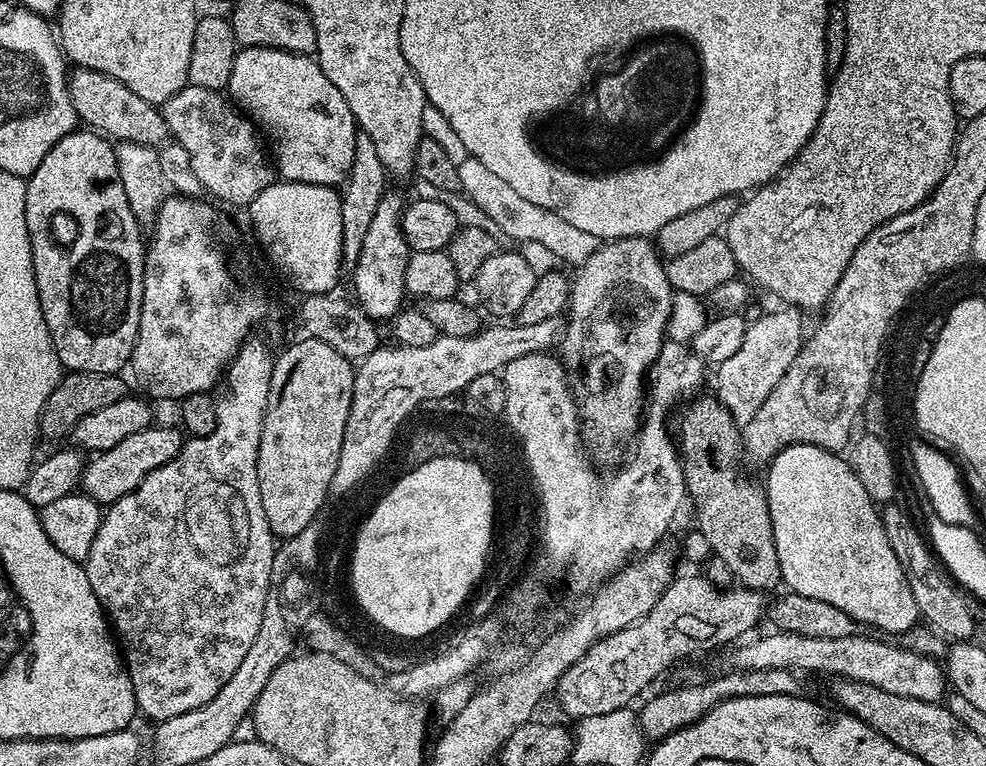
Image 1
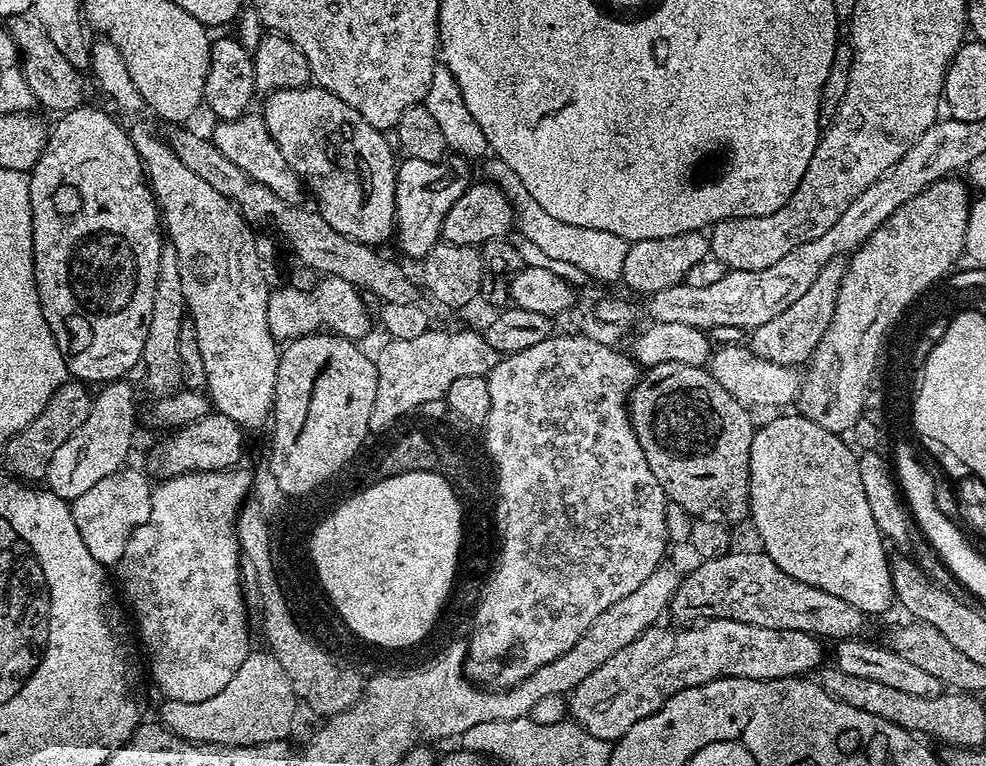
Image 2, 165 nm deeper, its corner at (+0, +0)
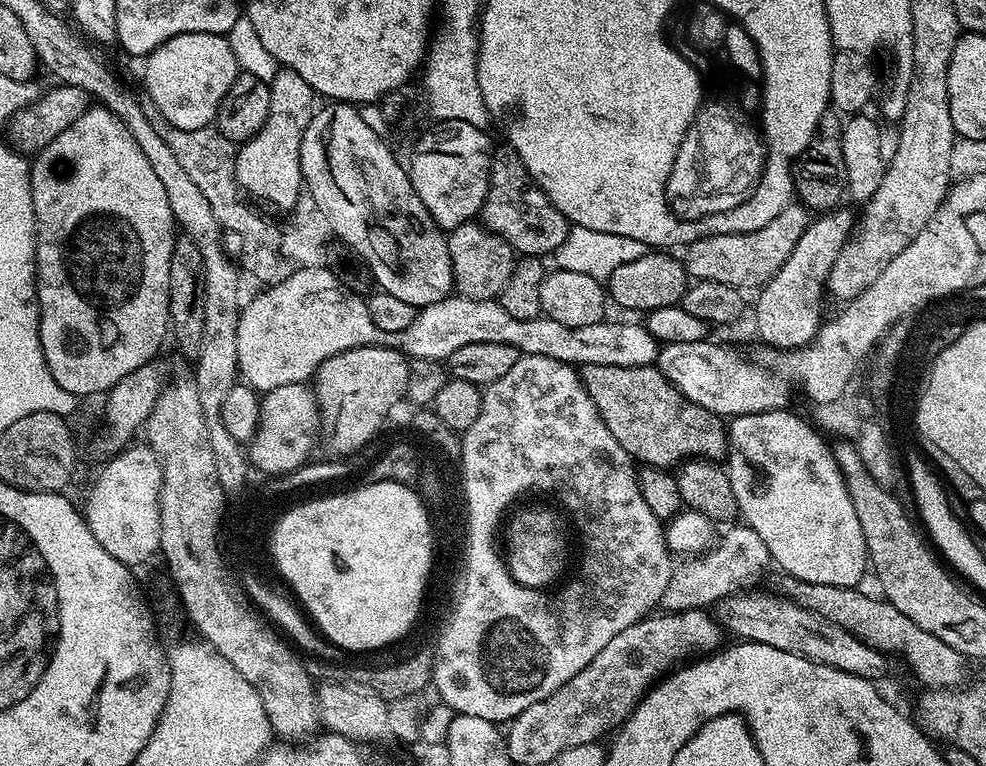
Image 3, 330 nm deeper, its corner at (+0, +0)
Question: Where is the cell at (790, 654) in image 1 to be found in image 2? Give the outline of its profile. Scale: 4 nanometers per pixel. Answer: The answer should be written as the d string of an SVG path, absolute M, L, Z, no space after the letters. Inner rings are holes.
M705 620L695 626L672 628L648 628L630 646L625 646L614 654L614 658L606 658L594 674L582 678L578 686L567 697L572 707L571 719L589 731L594 738L609 742L620 740L642 718L654 714L674 694L686 690L690 686L702 686L706 682L714 682L718 678L754 678L755 680L777 680L791 676L807 677L821 667L820 659L824 656L825 645L819 639L802 630L766 630L766 626L754 626L746 622L733 620Z

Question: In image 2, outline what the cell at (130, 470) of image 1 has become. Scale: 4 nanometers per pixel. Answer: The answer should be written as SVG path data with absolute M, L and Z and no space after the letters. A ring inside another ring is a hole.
M215 410L198 418L198 422L187 424L185 428L177 428L165 436L168 437L148 452L146 472L157 481L169 480L187 472L221 472L227 468L235 468L243 461L240 459L244 456L245 429L226 418L226 414Z

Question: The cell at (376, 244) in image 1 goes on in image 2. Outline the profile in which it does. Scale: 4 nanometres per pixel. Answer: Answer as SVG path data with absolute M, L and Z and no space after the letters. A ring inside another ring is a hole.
M449 155L442 160L434 162L422 162L407 158L399 161L396 169L396 226L394 229L395 243L400 243L400 248L408 256L413 256L416 262L423 261L424 256L441 239L440 231L446 214L450 214L450 206L462 198L462 194L468 189L470 177L468 177L469 161L455 155Z

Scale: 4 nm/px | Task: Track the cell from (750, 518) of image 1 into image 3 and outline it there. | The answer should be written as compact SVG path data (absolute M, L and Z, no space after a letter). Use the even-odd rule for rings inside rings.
M586 364L579 369L580 380L590 394L606 430L633 461L647 467L671 469L685 459L702 455L720 460L727 453L725 421L690 402L655 365L640 367L598 366Z

